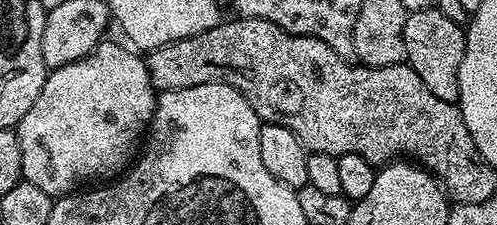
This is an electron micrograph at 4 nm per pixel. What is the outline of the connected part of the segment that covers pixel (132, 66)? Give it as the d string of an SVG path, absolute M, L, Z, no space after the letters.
M103 40L101 45L76 63L49 70L40 95L36 95L36 103L28 107L24 119L16 126L22 152L23 178L55 199L75 192L87 183L97 182L94 181L97 177L114 179L125 174L135 160L136 150L154 115L156 90L150 81L145 60L133 48L110 40Z

